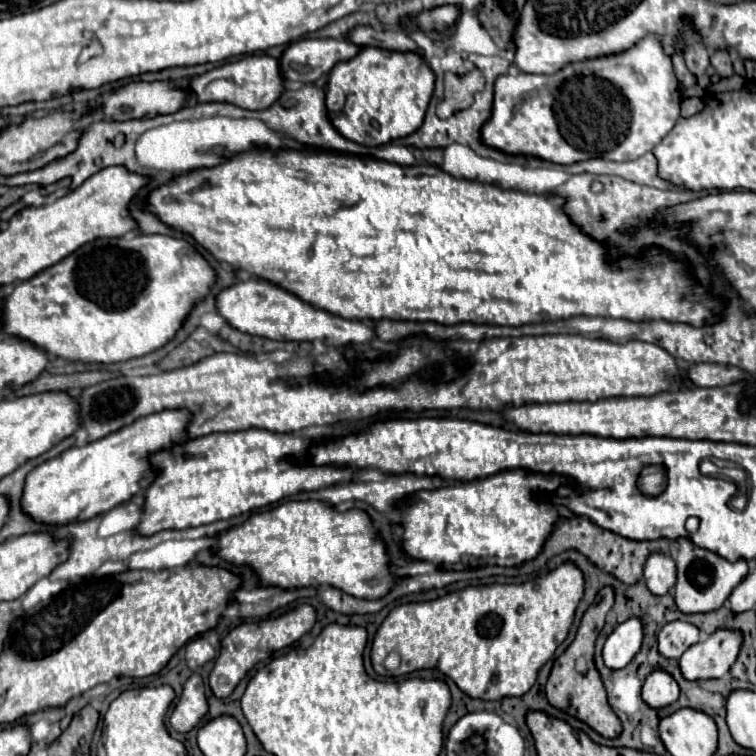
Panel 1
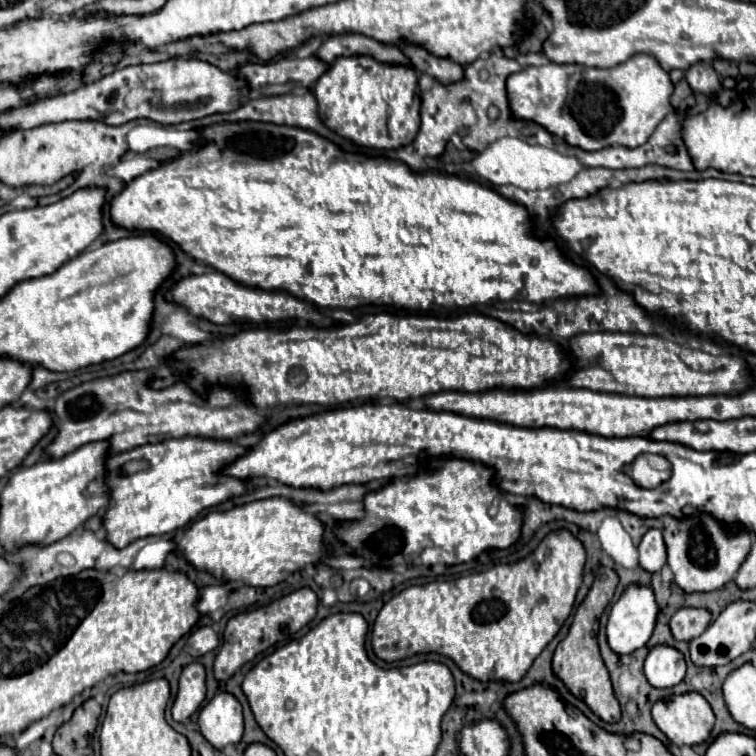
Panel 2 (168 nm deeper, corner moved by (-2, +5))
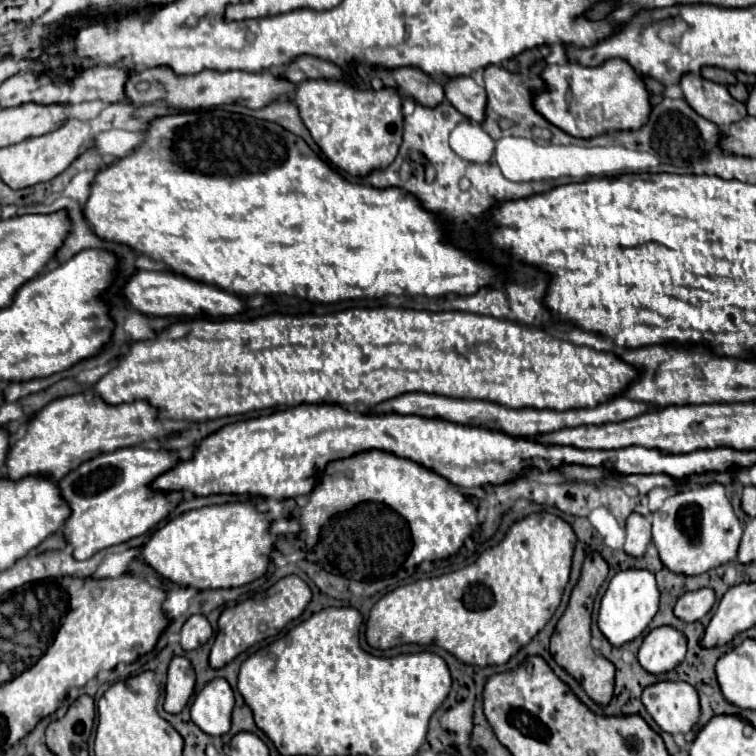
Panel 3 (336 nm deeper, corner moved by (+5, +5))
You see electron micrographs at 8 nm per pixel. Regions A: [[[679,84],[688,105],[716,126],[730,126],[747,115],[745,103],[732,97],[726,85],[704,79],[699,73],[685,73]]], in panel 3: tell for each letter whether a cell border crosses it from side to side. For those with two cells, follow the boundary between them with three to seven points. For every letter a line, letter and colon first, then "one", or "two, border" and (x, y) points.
A: one

